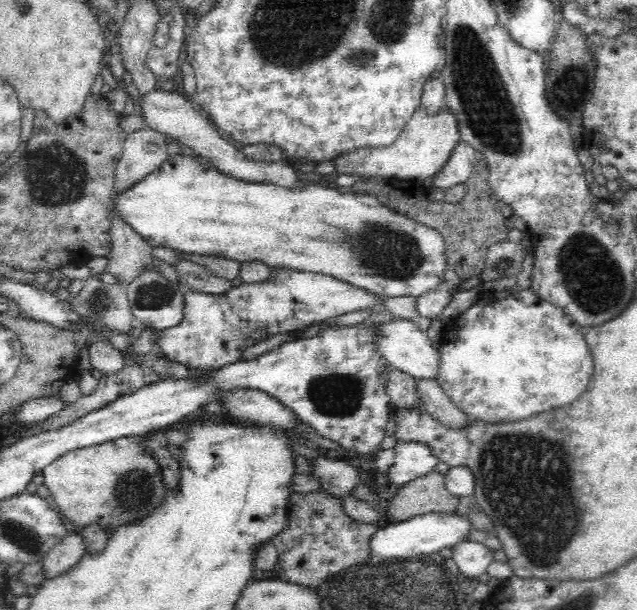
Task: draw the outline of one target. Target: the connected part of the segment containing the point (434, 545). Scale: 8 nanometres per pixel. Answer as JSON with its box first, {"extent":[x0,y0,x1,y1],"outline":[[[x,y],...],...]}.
{"extent":[369,512,473,561],"outline":[[[430,512],[378,529],[369,544],[371,558],[387,561],[390,558],[411,558],[420,554],[438,553],[442,548],[452,549],[455,544],[467,541],[473,530],[471,520],[450,512]]]}

